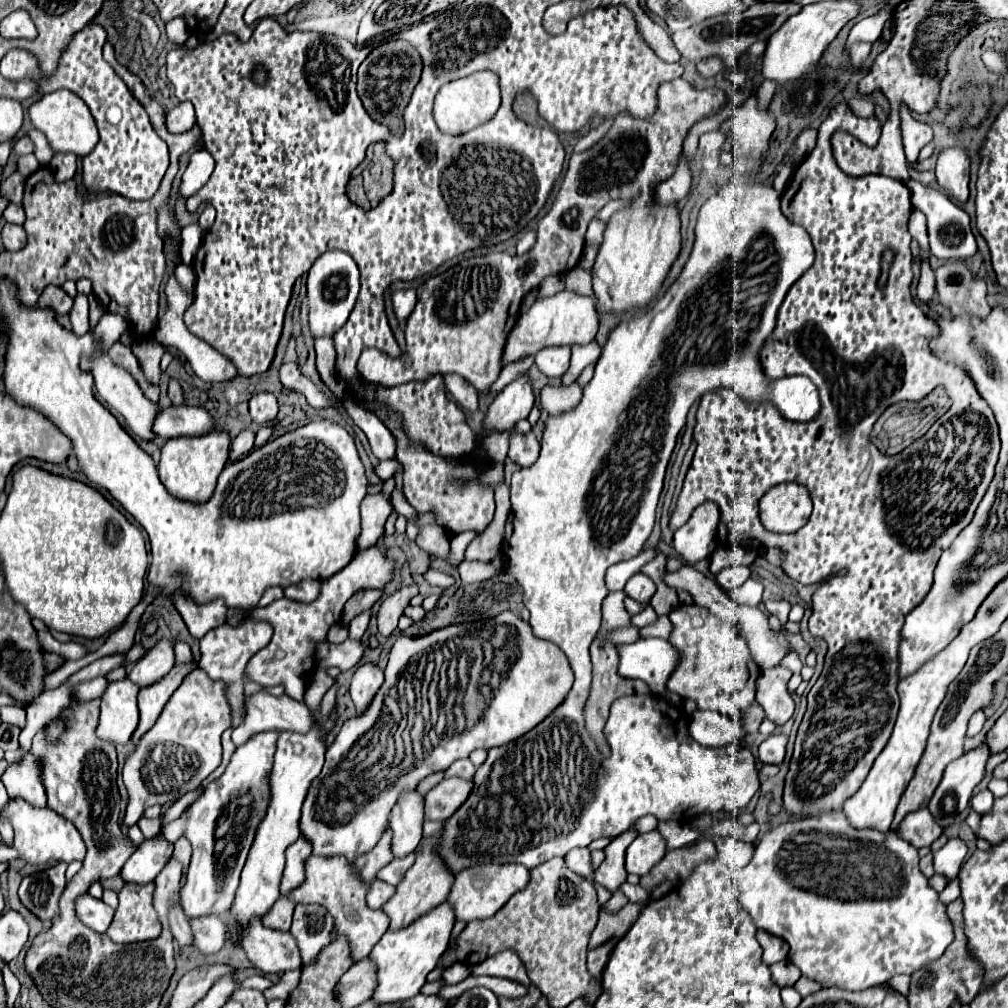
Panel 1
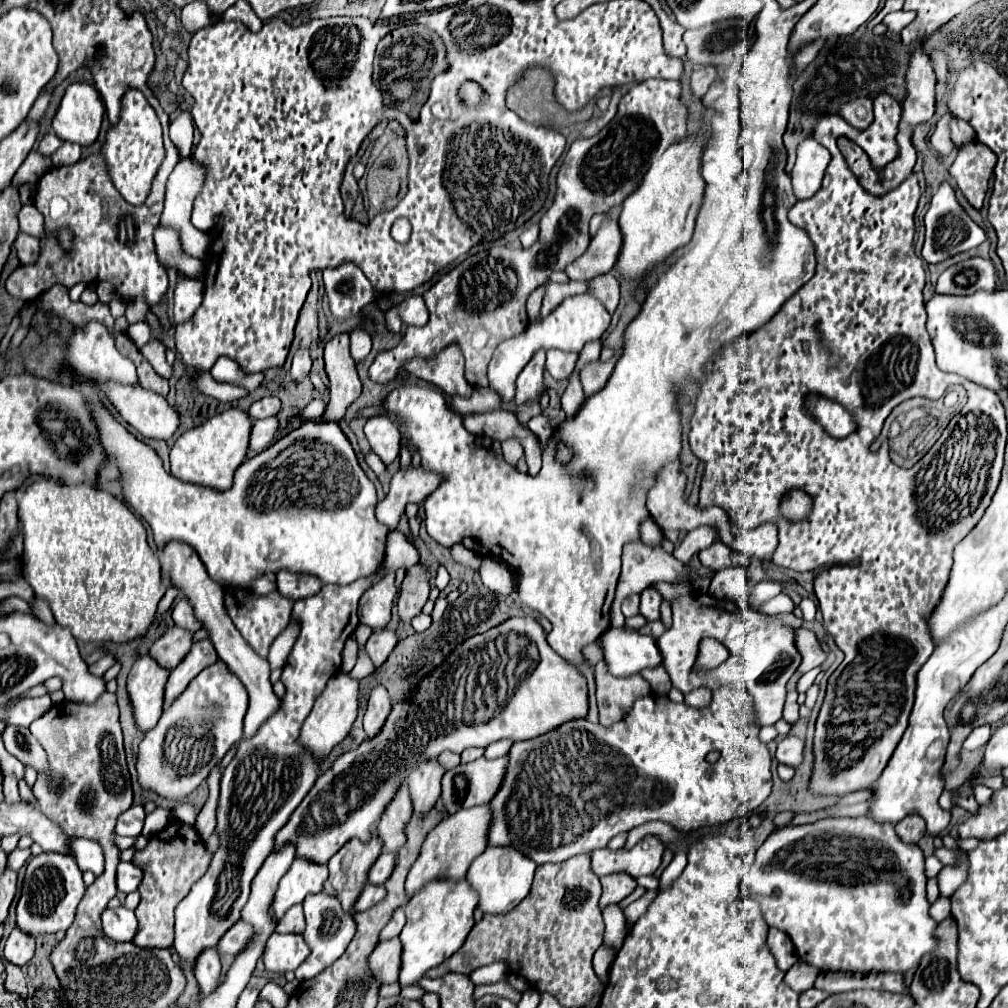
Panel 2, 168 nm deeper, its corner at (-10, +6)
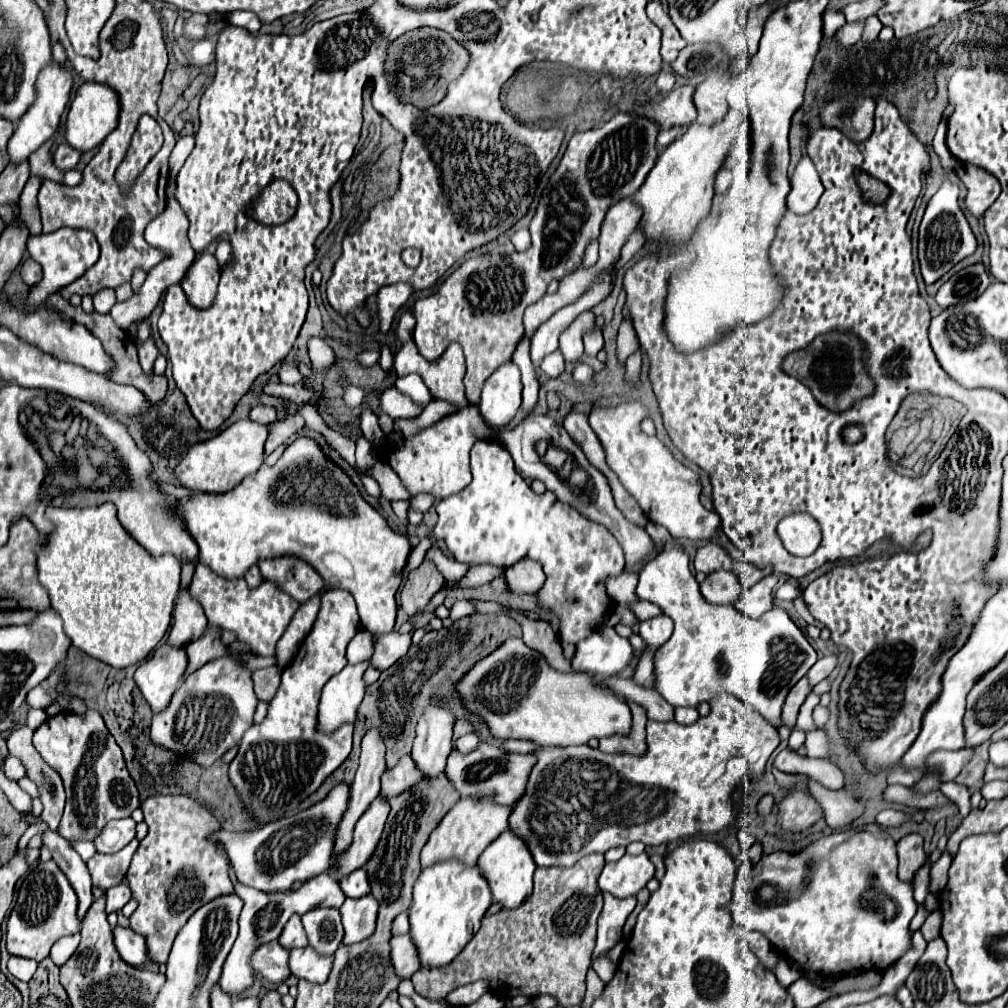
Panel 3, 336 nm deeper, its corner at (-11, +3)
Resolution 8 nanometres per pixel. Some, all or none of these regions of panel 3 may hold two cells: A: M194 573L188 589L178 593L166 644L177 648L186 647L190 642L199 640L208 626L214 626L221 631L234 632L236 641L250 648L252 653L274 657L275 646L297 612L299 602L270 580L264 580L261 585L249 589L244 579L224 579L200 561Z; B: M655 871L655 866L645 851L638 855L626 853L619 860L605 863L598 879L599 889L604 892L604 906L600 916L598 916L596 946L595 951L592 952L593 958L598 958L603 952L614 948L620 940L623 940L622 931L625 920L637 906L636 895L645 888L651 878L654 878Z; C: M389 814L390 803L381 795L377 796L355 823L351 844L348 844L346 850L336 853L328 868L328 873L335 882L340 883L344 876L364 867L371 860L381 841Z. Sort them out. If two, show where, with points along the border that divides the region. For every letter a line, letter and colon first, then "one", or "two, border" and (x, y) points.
A: two, border (188, 589), (188, 593), (201, 606), (208, 625)
B: two, border (604, 893), (608, 891), (620, 898), (630, 895), (635, 896)
C: one

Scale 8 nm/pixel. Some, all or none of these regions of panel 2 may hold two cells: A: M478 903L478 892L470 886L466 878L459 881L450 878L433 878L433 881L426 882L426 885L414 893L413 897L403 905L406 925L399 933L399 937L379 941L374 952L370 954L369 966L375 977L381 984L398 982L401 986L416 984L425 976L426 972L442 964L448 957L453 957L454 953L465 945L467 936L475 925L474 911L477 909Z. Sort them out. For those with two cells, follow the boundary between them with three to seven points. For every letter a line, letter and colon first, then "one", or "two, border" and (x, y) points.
A: two, border (399, 937), (398, 940), (401, 943), (399, 981)

